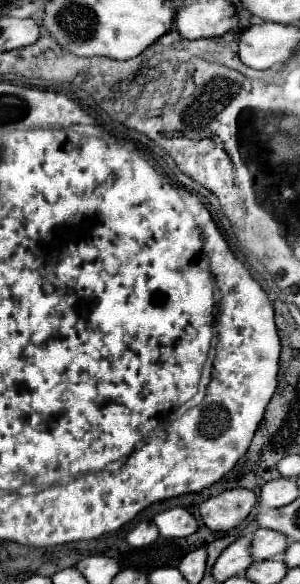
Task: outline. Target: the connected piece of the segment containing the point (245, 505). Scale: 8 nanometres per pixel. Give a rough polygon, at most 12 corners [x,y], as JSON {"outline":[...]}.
{"outline":[[229,489],[199,505],[211,531],[243,523],[257,503],[249,489]]}

